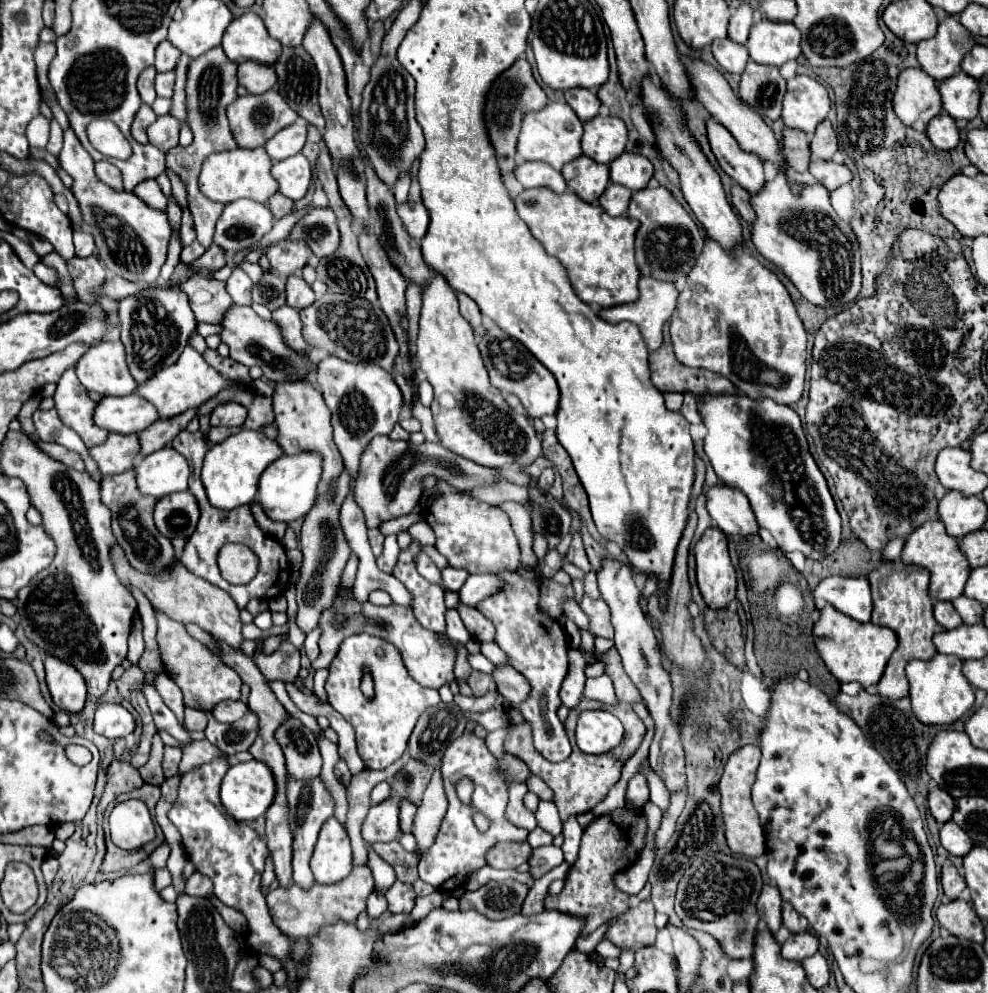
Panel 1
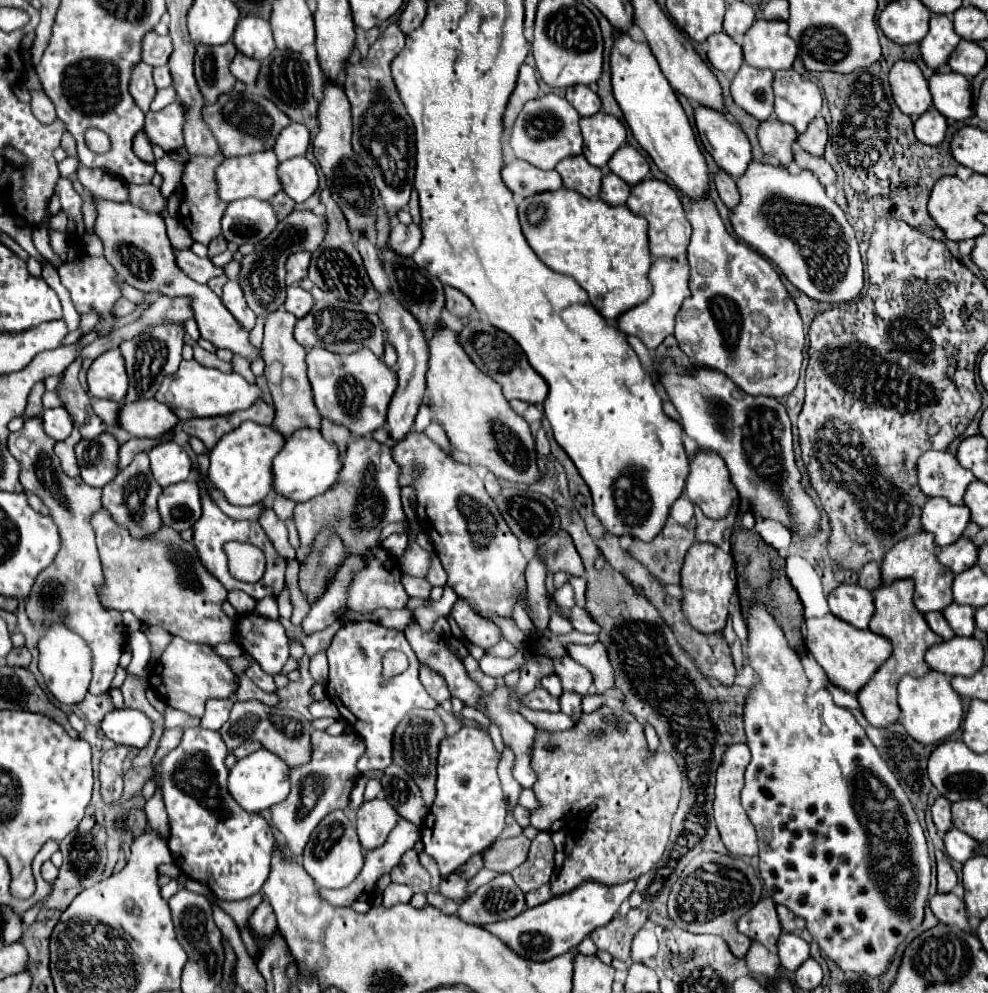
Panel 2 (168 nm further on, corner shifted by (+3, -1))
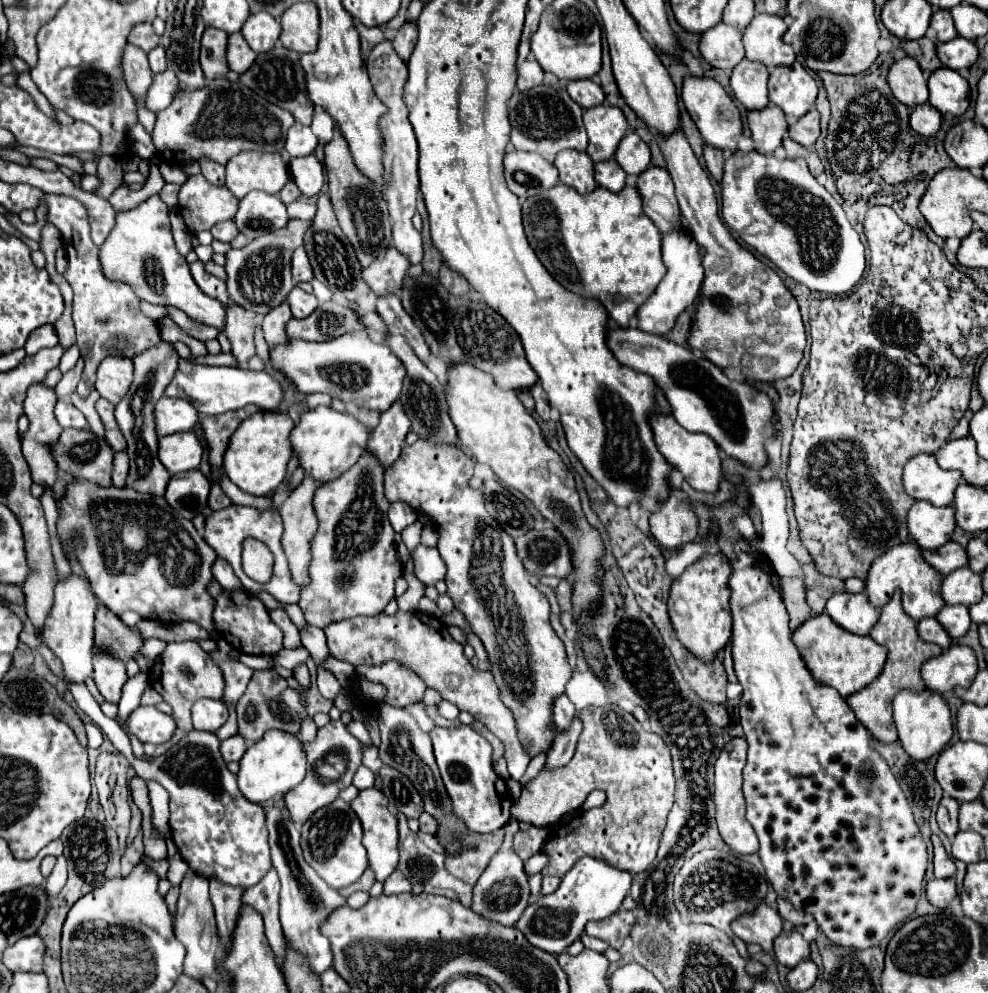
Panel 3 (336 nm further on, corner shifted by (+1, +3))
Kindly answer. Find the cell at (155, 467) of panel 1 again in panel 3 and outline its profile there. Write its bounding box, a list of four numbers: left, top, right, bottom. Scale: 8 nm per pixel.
[159,432,203,476]

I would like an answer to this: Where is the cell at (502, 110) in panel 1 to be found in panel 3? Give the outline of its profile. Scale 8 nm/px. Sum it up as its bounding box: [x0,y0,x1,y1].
[517,60,543,90]

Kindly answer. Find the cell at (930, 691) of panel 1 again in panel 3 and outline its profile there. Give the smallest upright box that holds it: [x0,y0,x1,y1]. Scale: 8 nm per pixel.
[893,690,953,760]

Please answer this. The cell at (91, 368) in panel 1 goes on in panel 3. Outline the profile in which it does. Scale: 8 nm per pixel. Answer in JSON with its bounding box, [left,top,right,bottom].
[97,356,133,404]

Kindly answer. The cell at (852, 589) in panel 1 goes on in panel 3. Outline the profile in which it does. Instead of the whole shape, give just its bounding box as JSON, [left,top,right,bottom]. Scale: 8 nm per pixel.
[827,592,879,636]

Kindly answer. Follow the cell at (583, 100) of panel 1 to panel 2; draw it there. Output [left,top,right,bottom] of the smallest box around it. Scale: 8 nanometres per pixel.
[567,84,601,116]

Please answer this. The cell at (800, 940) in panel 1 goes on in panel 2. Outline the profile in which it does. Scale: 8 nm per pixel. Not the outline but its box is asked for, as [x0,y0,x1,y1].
[779,932,809,972]

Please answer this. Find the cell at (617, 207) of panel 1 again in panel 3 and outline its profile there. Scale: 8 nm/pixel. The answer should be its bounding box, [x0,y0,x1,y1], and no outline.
[595,160,625,192]

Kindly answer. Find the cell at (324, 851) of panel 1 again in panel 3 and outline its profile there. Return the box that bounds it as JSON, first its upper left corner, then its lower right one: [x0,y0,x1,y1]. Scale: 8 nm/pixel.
[301,798,369,890]

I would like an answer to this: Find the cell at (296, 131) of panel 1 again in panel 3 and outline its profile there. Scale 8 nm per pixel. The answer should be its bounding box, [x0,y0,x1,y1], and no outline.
[285,122,319,156]

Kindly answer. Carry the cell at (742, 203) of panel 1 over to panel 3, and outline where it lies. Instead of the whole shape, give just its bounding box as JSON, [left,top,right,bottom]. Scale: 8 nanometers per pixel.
[703,144,723,182]

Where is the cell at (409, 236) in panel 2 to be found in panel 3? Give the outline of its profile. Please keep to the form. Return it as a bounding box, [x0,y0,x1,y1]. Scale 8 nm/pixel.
[363,246,409,296]

